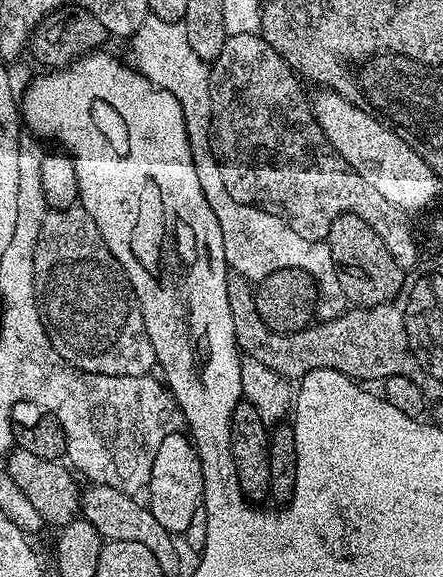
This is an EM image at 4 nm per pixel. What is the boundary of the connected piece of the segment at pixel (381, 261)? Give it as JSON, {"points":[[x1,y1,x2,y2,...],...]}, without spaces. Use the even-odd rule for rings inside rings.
{"points":[[339,214,334,224,330,224,326,241,338,267,336,275,341,295,349,298,353,307,381,306,403,291,406,271,396,263,394,256,390,256,386,244,382,244,382,236,378,236,360,216]]}

